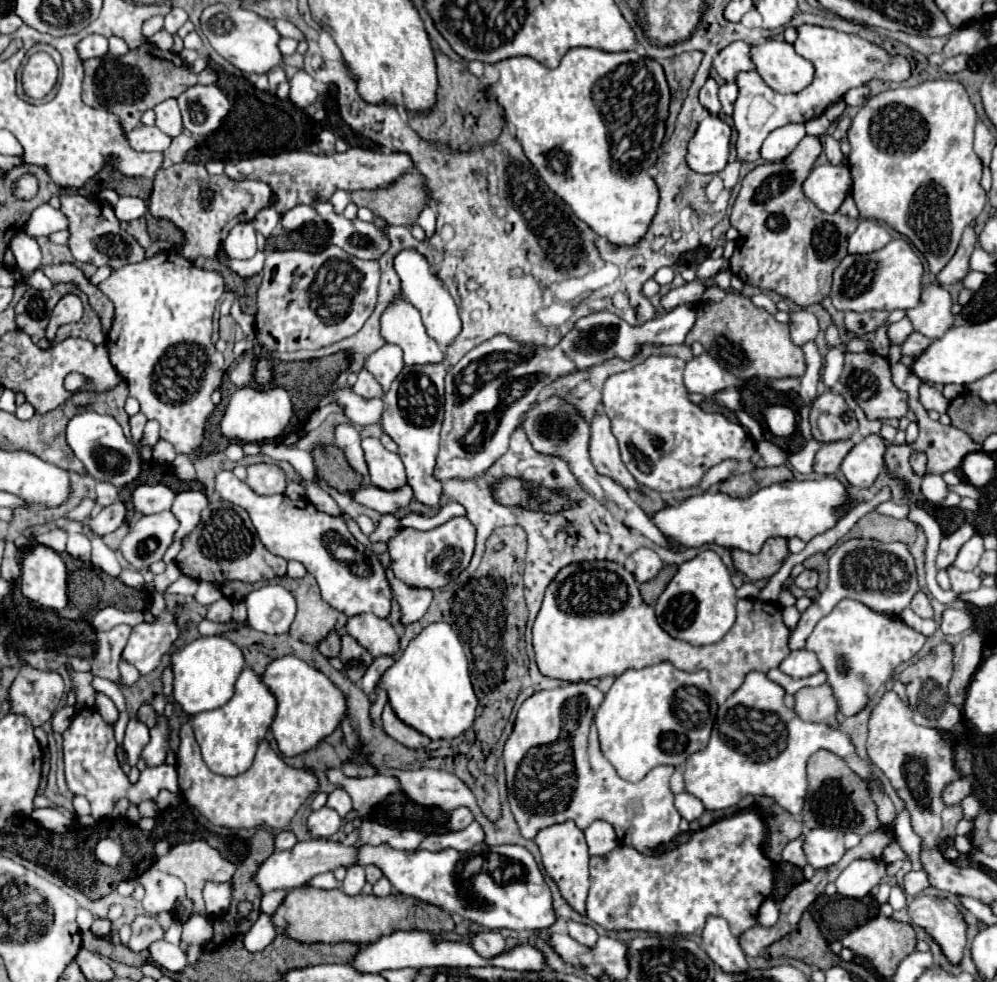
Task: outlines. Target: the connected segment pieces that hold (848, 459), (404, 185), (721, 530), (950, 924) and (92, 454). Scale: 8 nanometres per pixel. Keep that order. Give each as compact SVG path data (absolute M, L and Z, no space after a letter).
M870 435L854 445L854 449L844 457L840 471L852 487L866 489L874 485L878 475L884 471L884 451L880 435Z
M406 173L392 187L376 191L350 193L358 207L368 207L388 225L412 227L426 207L426 177L422 173Z
M822 477L818 481L788 481L774 483L758 489L746 499L730 497L726 493L700 493L680 501L678 505L666 505L656 511L652 523L666 535L684 547L702 547L704 543L738 547L748 553L758 553L762 543L770 537L800 537L810 541L816 535L828 531L850 509L852 499L846 495L844 485L838 479Z
M928 895L916 897L908 905L908 913L912 917L912 925L924 927L952 963L960 961L966 943L966 923L950 901Z
M86 411L86 413L80 413L70 419L66 439L68 439L68 445L72 447L72 451L76 453L76 457L84 463L90 477L94 477L98 481L112 483L116 487L124 487L126 483L134 481L140 473L140 463L142 463L142 459L138 455L140 445L154 447L158 443L160 435L158 435L158 421L148 421L146 431L144 431L144 441L134 445L132 441L128 441L124 437L122 427L118 425L118 421L114 417Z

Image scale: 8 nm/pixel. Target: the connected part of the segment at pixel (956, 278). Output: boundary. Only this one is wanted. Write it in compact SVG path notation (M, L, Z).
M966 227L956 255L954 255L954 257L948 261L948 265L938 273L938 281L940 281L942 285L960 283L960 281L966 277L966 273L970 271L968 263L970 263L970 255L972 255L974 245L976 245L976 233L974 233L972 227Z

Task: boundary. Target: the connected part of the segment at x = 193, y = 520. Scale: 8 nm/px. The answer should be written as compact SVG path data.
M184 491L184 493L176 495L176 501L172 505L172 513L180 521L180 527L174 535L174 543L164 553L164 563L168 564L174 561L174 557L182 549L182 541L196 529L196 525L200 521L200 513L206 505L208 505L208 499L202 491Z

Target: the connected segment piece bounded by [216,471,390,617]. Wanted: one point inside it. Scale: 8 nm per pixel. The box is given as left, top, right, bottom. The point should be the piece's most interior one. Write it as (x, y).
(295, 531)

